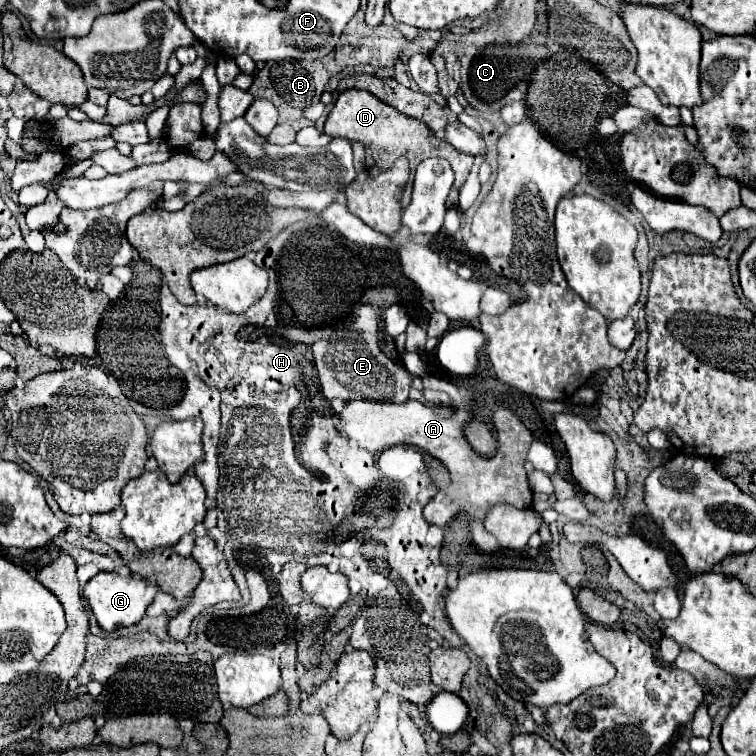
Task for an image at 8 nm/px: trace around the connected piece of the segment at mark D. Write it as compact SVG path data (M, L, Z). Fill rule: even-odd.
M344 90L328 114L324 132L332 138L340 136L340 138L346 138L350 142L362 142L366 148L366 170L372 176L378 176L380 172L388 170L394 164L394 160L400 156L408 158L412 172L416 170L420 160L426 160L432 156L446 158L456 174L454 188L452 188L448 202L446 202L448 208L454 208L458 204L458 190L464 184L464 180L474 164L474 158L470 154L460 154L458 150L452 150L452 146L444 140L438 140L428 130L428 126L424 126L422 122L416 122L414 118L400 114L398 110L392 110L388 104L380 102L374 94L368 94L366 90Z

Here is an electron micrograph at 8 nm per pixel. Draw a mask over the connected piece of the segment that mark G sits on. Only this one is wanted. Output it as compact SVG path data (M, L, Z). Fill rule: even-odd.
M98 572L84 586L84 598L88 600L88 604L96 616L96 622L106 632L138 624L142 620L146 608L152 604L156 592L158 592L158 586L150 584L144 578L136 578L136 576L120 578L114 572Z

